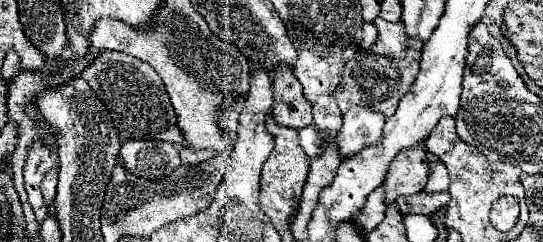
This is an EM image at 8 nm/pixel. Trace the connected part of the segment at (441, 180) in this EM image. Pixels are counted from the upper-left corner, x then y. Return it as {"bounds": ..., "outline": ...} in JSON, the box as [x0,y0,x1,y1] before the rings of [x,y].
{"bounds":[424,155,448,193],"outline":[[[426,155],[426,161],[430,163],[430,173],[428,173],[428,183],[424,187],[424,191],[434,193],[434,191],[446,191],[448,189],[448,175],[446,175],[446,167],[442,167],[442,163],[434,157],[434,155]]]}

